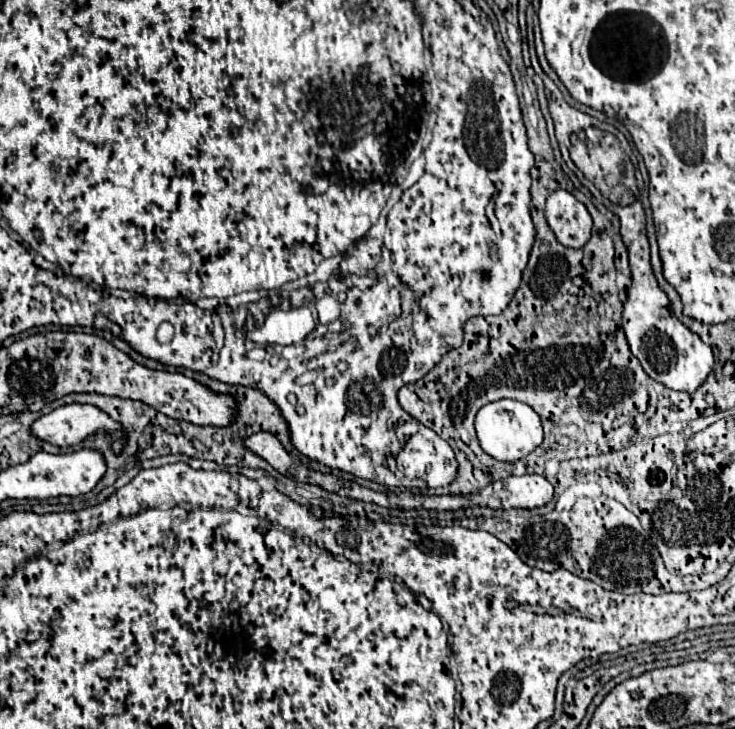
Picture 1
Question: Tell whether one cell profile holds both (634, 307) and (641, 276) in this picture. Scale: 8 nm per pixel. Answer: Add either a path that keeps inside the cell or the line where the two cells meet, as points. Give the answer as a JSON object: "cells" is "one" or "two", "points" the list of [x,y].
{"cells":"one","points":[[640,292]]}

